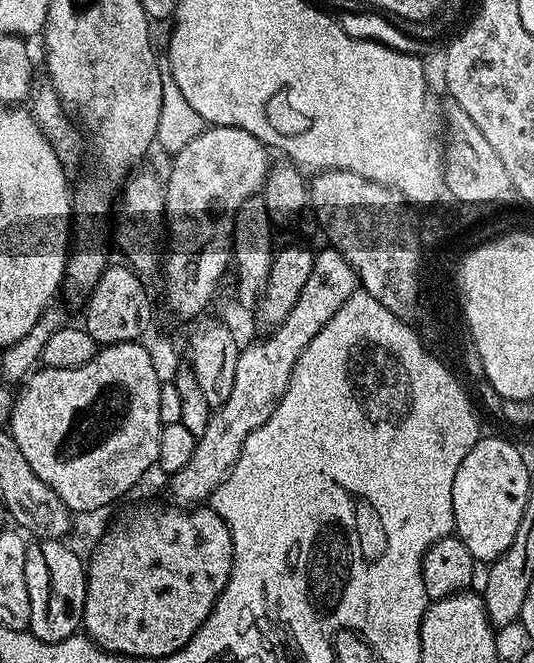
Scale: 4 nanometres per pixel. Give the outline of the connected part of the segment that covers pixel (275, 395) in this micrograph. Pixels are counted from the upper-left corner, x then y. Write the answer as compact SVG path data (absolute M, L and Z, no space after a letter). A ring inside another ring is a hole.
M324 246L321 252L314 255L314 270L310 270L310 279L302 286L302 294L298 294L298 302L286 314L281 324L271 329L264 344L252 344L241 347L238 367L234 374L234 390L230 398L220 408L213 411L210 422L206 422L206 430L198 437L194 446L194 455L190 462L182 466L182 470L171 473L168 488L177 505L200 506L211 497L211 494L223 480L228 477L230 470L238 462L238 454L242 454L242 446L246 438L258 426L274 414L278 402L286 394L288 383L292 377L294 366L306 350L306 346L342 310L342 302L358 291L356 271L350 266L344 255L338 249Z

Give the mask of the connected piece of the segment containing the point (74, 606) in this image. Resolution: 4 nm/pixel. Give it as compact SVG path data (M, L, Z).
M33 539L26 550L26 590L30 590L30 622L27 631L47 644L62 642L66 638L77 635L84 623L84 603L88 589L86 564L72 548L67 548L64 540Z

